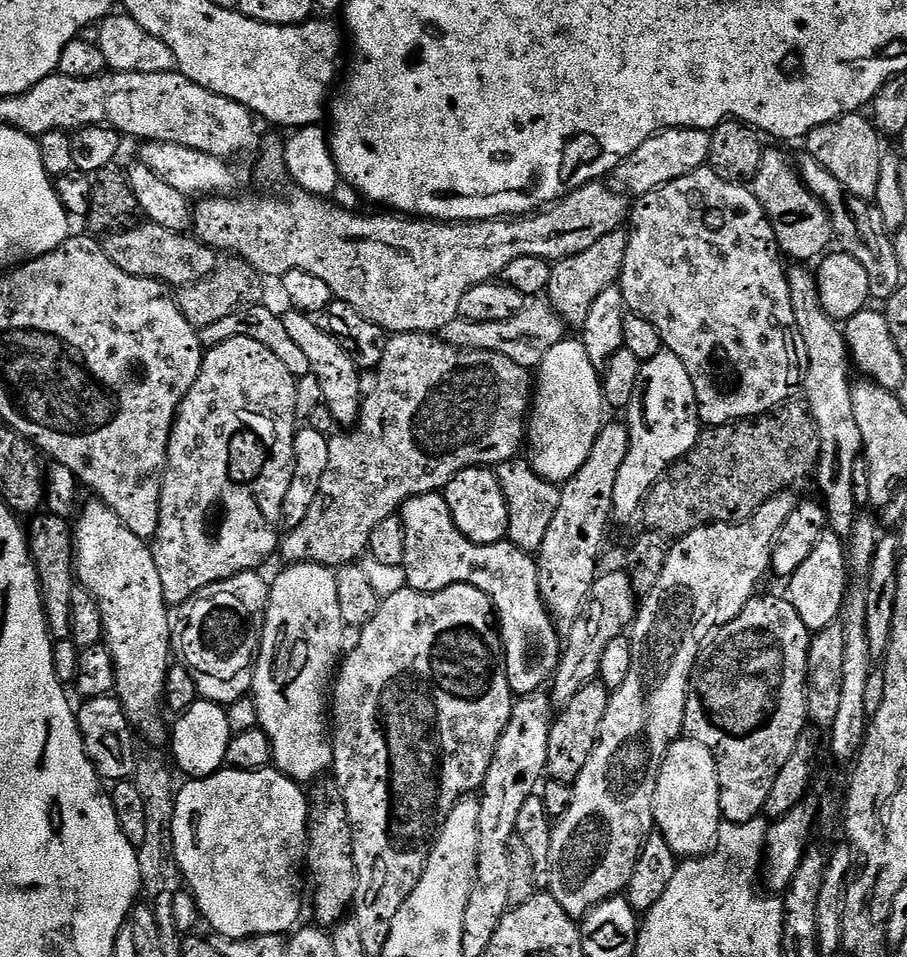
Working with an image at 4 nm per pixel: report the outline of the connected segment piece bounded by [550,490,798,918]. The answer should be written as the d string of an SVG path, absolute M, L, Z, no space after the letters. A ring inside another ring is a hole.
M792 490L779 492L766 501L749 520L742 520L738 524L707 524L698 530L690 530L690 534L679 537L669 547L666 566L662 570L662 578L658 578L655 591L655 595L660 596L660 601L652 612L644 645L639 645L630 678L626 678L626 682L622 682L622 686L611 693L598 746L582 774L578 774L572 790L572 804L566 814L559 817L557 824L560 825L556 824L552 828L550 895L573 918L587 916L603 900L621 895L627 889L640 850L654 828L654 794L658 786L658 774L662 770L664 755L668 753L669 746L673 740L681 739L684 732L688 694L702 649L713 633L725 628L745 608L748 601L757 595L756 587L759 586L760 579L769 575L772 548L780 535L780 527L798 503L796 494Z

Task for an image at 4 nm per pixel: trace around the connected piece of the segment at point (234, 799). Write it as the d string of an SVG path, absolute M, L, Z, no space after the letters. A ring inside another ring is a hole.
M225 766L219 772L209 776L197 776L189 779L188 784L179 785L175 793L176 809L173 818L173 838L176 847L177 862L183 872L183 879L187 887L192 887L192 896L196 899L196 904L200 907L202 915L208 919L208 924L217 932L224 936L225 941L246 940L250 936L279 936L288 934L301 923L300 911L306 908L306 900L300 897L300 871L305 871L308 858L308 826L310 823L310 800L303 792L301 785L293 780L291 776L285 775L279 770L271 767L262 768L258 772L247 772L242 768Z

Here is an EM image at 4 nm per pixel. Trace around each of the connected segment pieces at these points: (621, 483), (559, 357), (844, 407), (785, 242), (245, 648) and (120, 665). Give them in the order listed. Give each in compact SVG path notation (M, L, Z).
M667 350L659 352L654 358L643 361L638 368L638 405L640 412L636 412L630 419L630 446L626 454L626 462L622 462L622 470L618 470L618 482L614 486L613 509L624 516L631 512L639 513L642 505L652 493L652 487L664 479L672 465L678 463L688 451L695 446L702 431L700 405L696 403L694 382L678 354Z
M583 339L560 340L534 372L534 395L526 425L526 448L532 451L532 469L547 480L568 481L590 458L590 450L606 423L604 410L602 376L598 366L590 362Z
M792 266L787 269L788 273L788 285L792 291L792 301L796 306L797 313L800 318L800 329L804 332L804 341L806 342L806 350L808 351L808 373L804 379L804 387L802 389L803 395L806 397L806 403L809 408L812 409L812 416L816 419L816 425L820 430L820 458L826 458L826 454L832 456L832 470L834 474L830 476L838 476L838 478L830 478L832 480L832 486L848 486L848 492L850 492L850 500L856 500L855 498L855 482L854 482L854 464L858 462L864 450L864 443L862 442L862 430L858 428L858 418L854 416L854 402L852 401L852 385L854 383L853 377L848 377L848 368L850 369L850 353L848 350L848 339L844 337L844 329L836 320L829 316L828 311L824 309L822 302L820 301L820 288L816 285L815 275L810 271L807 272L807 267L804 266Z
M772 147L765 151L762 166L754 181L754 191L760 199L764 213L768 215L768 221L772 224L776 245L789 261L790 259L792 262L808 262L804 260L812 259L815 261L833 247L832 217L829 216L823 201L804 184L802 176L794 167L794 160L792 162L786 153Z
M253 570L251 572L239 572L237 576L231 576L225 580L219 580L217 584L212 584L208 588L203 588L201 592L191 601L190 607L187 609L188 621L184 624L184 629L179 629L178 632L178 648L184 651L182 656L183 663L187 664L192 669L192 677L196 683L197 693L205 700L213 700L215 704L222 704L229 706L235 703L236 700L247 697L252 692L252 682L254 679L254 673L256 671L256 662L260 659L260 647L264 641L264 619L268 613L268 594L270 591L269 581L263 580L260 577L259 571Z
M103 502L88 504L80 516L80 528L74 532L74 572L81 585L92 591L91 597L100 606L100 616L104 620L103 639L116 663L115 695L128 714L129 720L152 746L167 745L170 740L169 725L164 725L160 715L166 712L166 689L168 669L174 652L174 628L168 621L170 605L164 598L162 578L158 574L153 549L138 534L134 534L120 520L116 511Z

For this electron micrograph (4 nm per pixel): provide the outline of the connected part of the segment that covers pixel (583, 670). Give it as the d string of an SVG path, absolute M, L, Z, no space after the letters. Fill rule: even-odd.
M627 571L608 572L605 576L604 573L597 575L592 583L592 593L588 595L588 603L584 605L575 623L569 627L573 628L566 632L560 665L550 686L552 703L557 709L563 710L567 707L574 694L578 694L584 686L593 683L599 677L602 654L606 651L606 646L614 642L614 638L629 631L628 627L636 616L636 602L638 595Z

